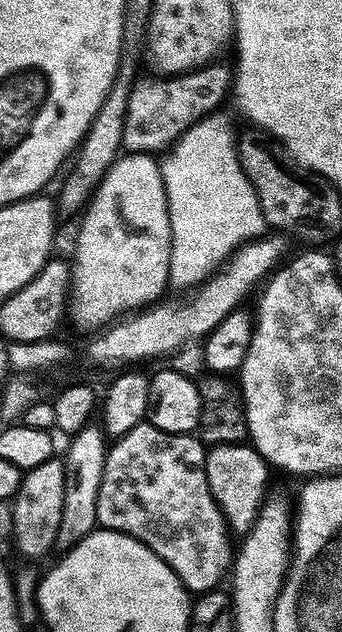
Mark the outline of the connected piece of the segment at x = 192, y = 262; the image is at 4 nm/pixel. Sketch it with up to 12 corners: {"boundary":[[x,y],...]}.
{"boundary":[[207,118],[161,165],[170,283],[194,290],[268,225]]}

